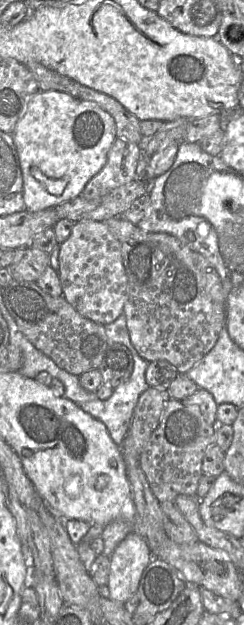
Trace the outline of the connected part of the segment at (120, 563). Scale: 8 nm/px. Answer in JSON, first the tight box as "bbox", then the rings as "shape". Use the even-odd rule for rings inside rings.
{"bbox":[99,532,152,603],"shape":[[[130,532],[110,556],[110,575],[107,586],[99,586],[101,596],[125,603],[138,592],[144,570],[152,560],[146,539]]]}

